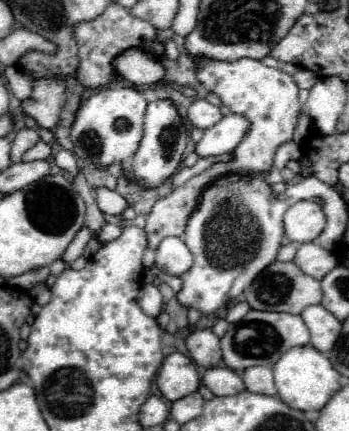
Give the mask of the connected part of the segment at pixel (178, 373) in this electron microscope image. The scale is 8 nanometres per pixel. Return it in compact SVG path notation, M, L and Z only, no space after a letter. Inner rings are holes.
M183 353L167 355L157 373L157 387L171 403L195 393L199 389L199 373L195 363Z

